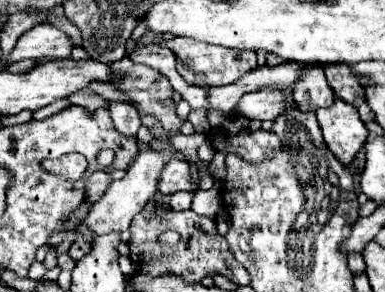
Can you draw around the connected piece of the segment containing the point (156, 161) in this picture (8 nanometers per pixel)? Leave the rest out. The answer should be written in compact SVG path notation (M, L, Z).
M160 149L140 151L138 157L134 159L134 163L130 165L130 169L126 171L126 177L120 179L120 181L112 181L112 185L108 187L104 197L92 205L84 223L96 235L104 235L104 233L112 233L112 231L118 231L118 233L126 231L130 227L132 217L136 213L140 213L148 201L154 199L154 195L158 191L158 179L160 179L164 165L166 165L166 161L164 161L164 155L162 155Z

